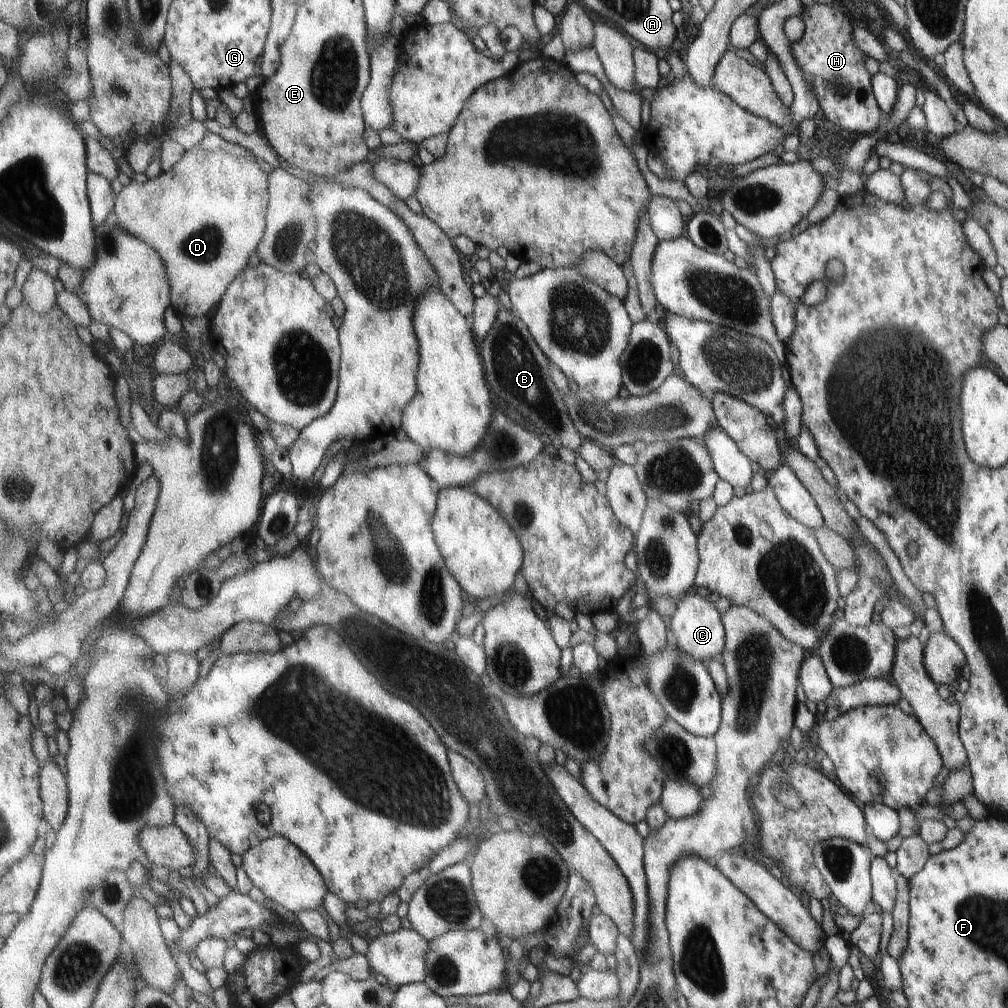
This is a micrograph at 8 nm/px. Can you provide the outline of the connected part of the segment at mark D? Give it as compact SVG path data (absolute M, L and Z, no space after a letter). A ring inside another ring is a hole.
M200 145L189 148L173 170L146 182L132 181L115 198L119 224L145 240L160 253L172 282L172 306L179 314L203 317L224 299L233 280L245 271L249 258L258 253L264 240L269 209L269 173L259 162L235 156L231 152L213 152Z

